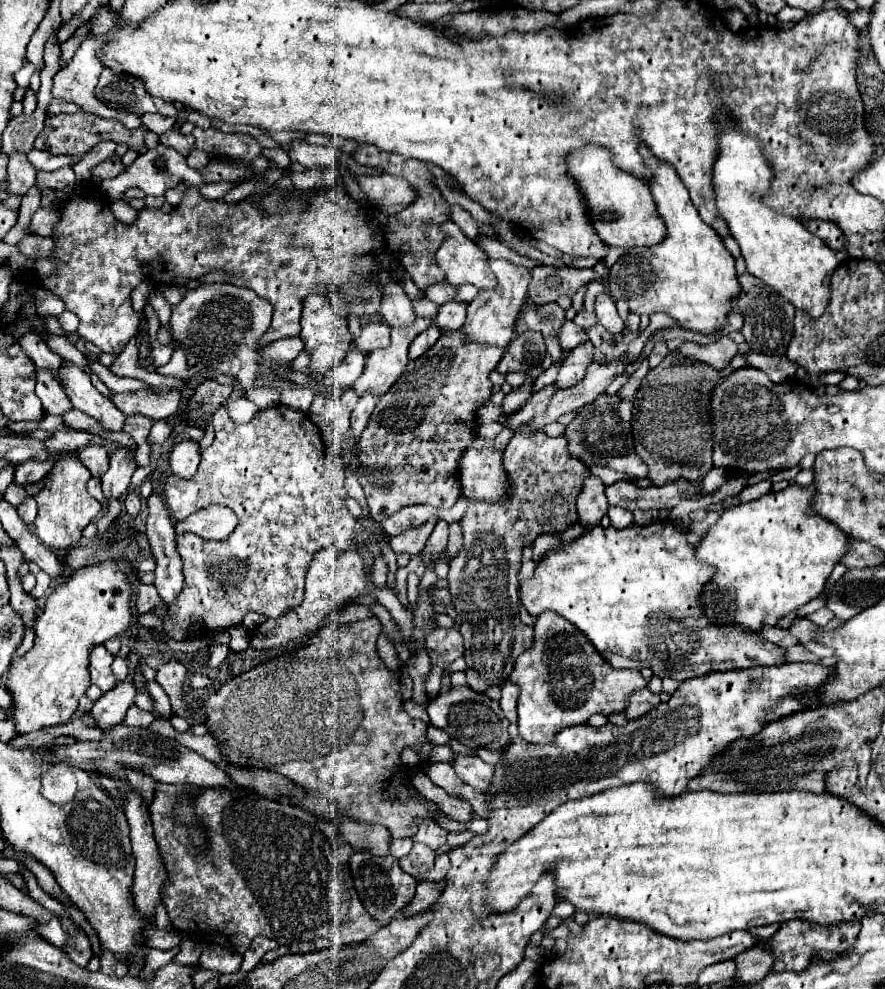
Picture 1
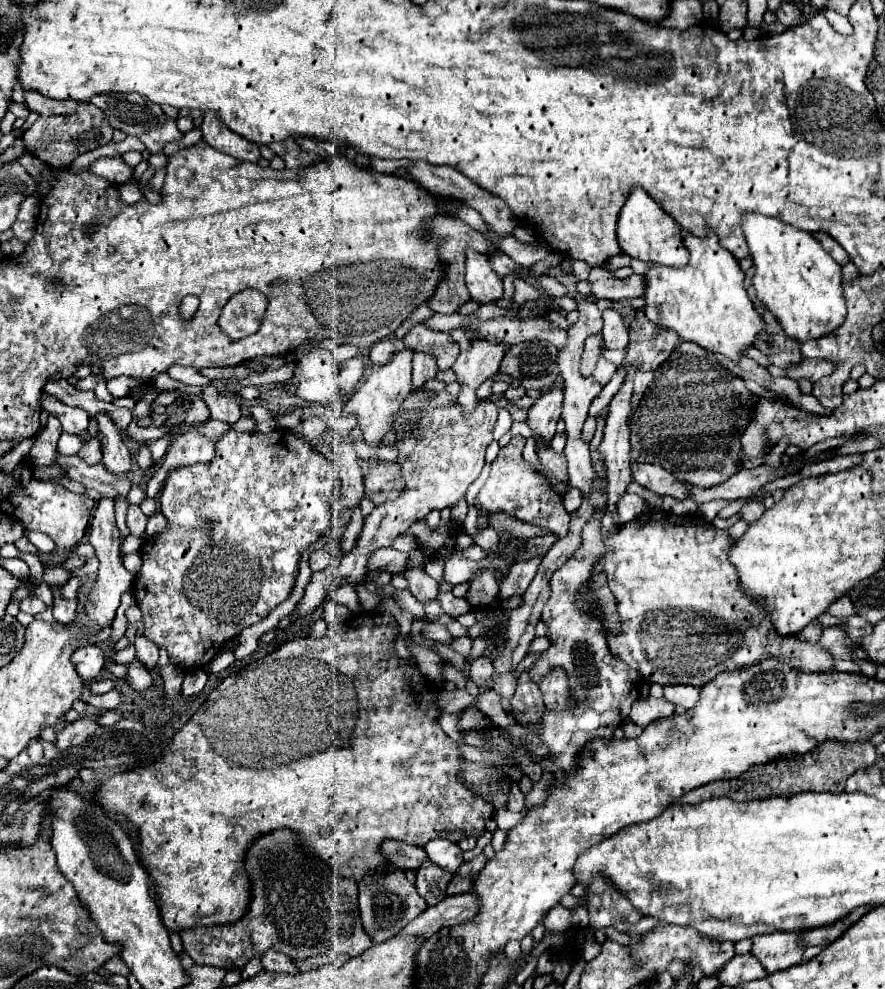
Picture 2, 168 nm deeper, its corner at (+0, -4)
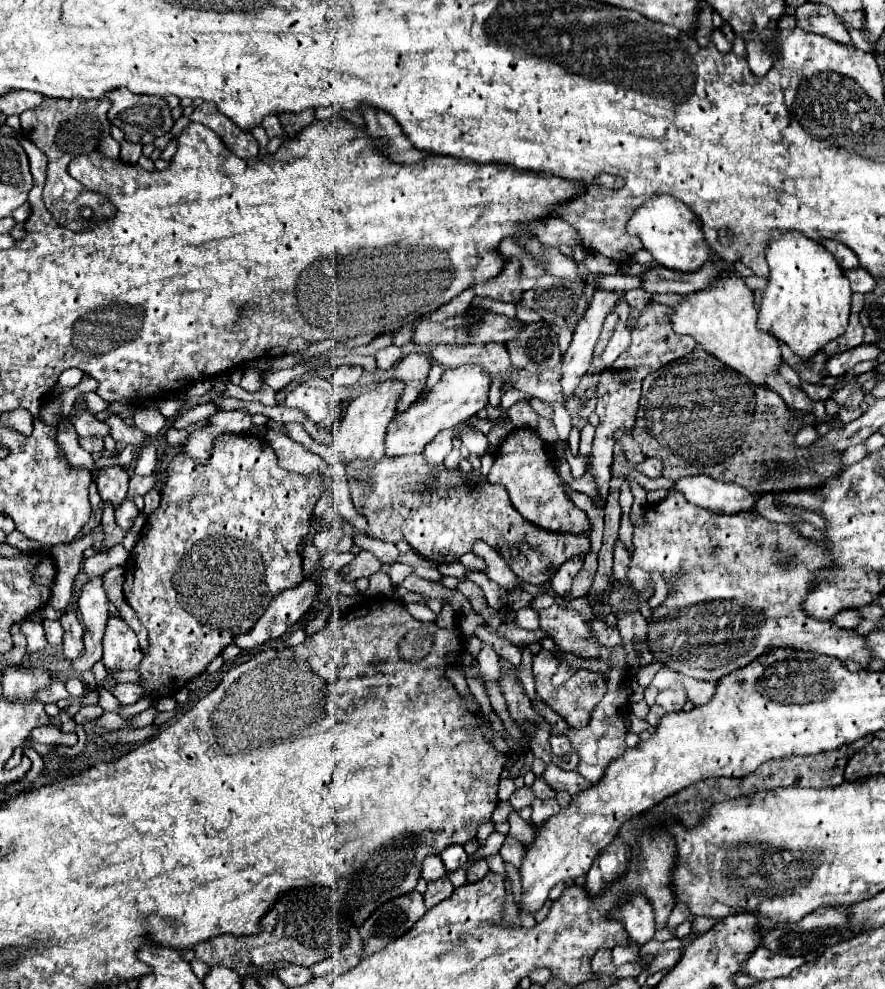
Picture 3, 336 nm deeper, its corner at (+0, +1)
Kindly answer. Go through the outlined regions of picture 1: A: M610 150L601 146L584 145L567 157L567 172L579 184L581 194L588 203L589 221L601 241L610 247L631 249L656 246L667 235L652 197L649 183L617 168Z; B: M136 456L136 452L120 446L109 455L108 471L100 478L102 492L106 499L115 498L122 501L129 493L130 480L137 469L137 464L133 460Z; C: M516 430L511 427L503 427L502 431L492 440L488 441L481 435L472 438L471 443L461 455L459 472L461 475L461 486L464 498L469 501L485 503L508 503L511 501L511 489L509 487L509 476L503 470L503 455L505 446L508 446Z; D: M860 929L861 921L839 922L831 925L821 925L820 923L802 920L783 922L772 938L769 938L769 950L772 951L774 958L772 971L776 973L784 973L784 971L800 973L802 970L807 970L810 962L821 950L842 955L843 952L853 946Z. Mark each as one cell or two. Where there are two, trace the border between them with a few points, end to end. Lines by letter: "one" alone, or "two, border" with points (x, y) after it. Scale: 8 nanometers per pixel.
A: one
B: one
C: one
D: one

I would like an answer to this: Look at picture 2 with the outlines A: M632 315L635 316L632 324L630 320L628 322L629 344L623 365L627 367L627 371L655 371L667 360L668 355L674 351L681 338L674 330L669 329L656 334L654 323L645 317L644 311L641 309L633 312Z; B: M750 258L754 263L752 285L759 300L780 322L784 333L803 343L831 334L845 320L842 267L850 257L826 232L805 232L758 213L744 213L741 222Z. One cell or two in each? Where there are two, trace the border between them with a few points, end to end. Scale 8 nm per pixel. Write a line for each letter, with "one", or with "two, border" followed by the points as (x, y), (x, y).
A: one
B: two, border (813, 233), (813, 237), (842, 266)

